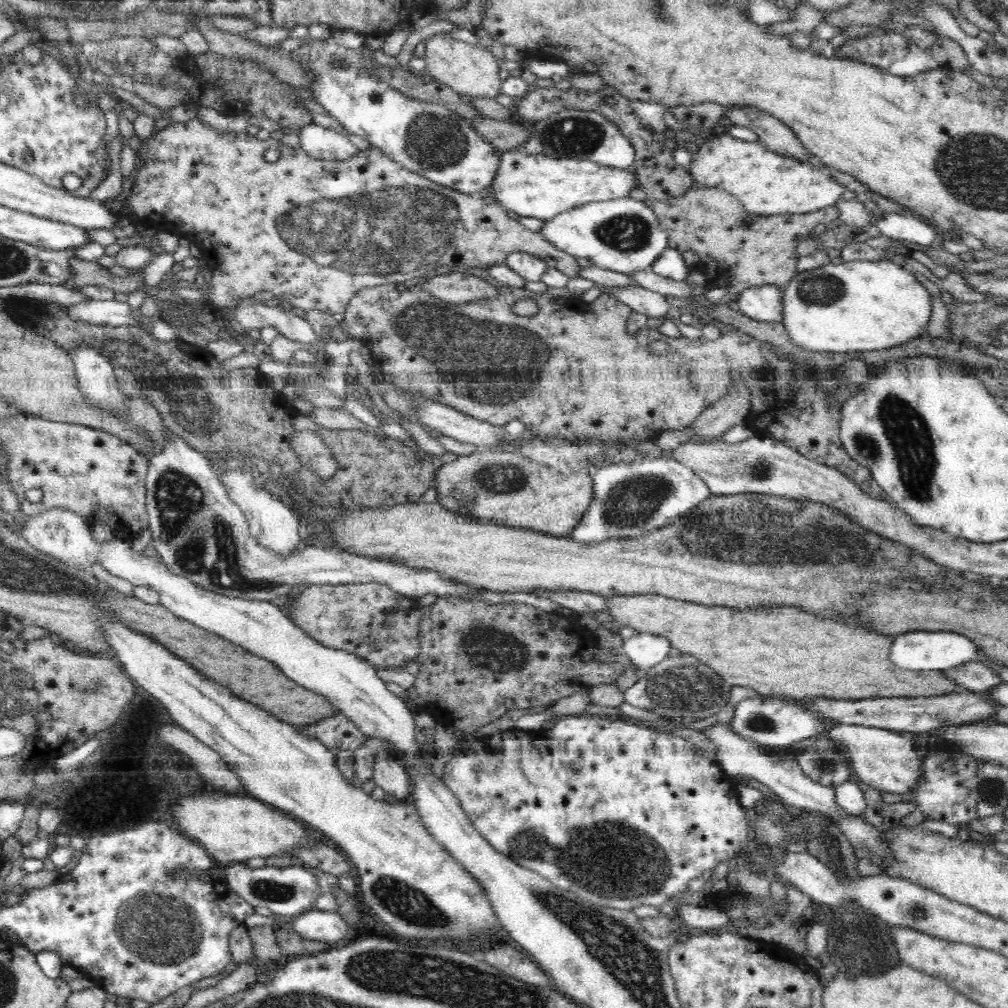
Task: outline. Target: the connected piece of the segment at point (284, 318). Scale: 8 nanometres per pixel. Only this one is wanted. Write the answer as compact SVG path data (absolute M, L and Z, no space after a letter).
M245 300L235 307L235 314L238 324L246 332L274 326L280 335L302 344L316 344L321 340L306 318L298 317L279 305L268 306L266 303Z

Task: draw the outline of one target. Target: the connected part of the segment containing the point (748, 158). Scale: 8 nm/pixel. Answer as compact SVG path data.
M729 133L710 137L707 143L699 146L692 156L689 172L695 186L724 190L734 195L748 213L764 217L812 213L836 205L845 191L844 185L830 175L830 169L819 165L814 156L806 163L768 150L759 140L746 142Z

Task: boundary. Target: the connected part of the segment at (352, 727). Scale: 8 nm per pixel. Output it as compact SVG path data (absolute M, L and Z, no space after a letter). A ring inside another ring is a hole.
M340 710L332 718L324 718L322 722L298 726L305 736L318 740L328 749L338 748L340 751L355 751L368 742L368 737L360 732L358 726L350 721Z

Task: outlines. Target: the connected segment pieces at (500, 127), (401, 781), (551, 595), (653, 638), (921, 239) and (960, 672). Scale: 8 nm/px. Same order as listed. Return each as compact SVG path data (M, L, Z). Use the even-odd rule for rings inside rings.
M476 117L469 121L472 128L475 128L478 134L482 134L500 152L518 148L531 135L525 127L509 120L497 121L488 117Z
M388 749L376 752L372 779L386 793L393 794L398 802L405 801L408 796L409 777L407 772Z
M538 589L537 591L532 591L531 594L540 596L540 598L546 598L546 600L552 600L556 604L570 608L580 614L592 614L603 610L607 611L606 597L593 592L562 589L544 591Z
M638 633L623 640L620 648L624 656L642 670L650 670L652 666L662 662L670 652L671 642L663 636L650 633Z
M885 213L876 222L876 227L880 234L899 241L907 240L907 242L930 245L939 238L936 230L923 220L898 213Z
M974 659L966 664L942 670L942 673L944 678L956 683L958 693L965 691L982 693L1004 684L996 671Z

